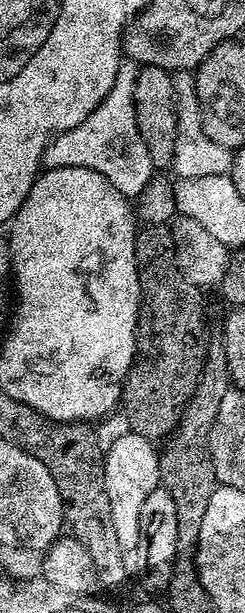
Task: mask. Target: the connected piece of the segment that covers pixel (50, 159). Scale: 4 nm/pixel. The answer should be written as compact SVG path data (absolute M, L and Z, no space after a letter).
M125 65L116 83L102 100L102 104L98 104L98 108L94 108L94 112L90 112L90 116L86 116L82 124L63 130L53 137L44 150L43 165L47 169L90 168L106 176L106 180L110 180L110 184L114 184L114 188L118 188L118 192L122 195L137 196L143 192L154 177L154 167L136 123L134 108L136 72L135 65Z

